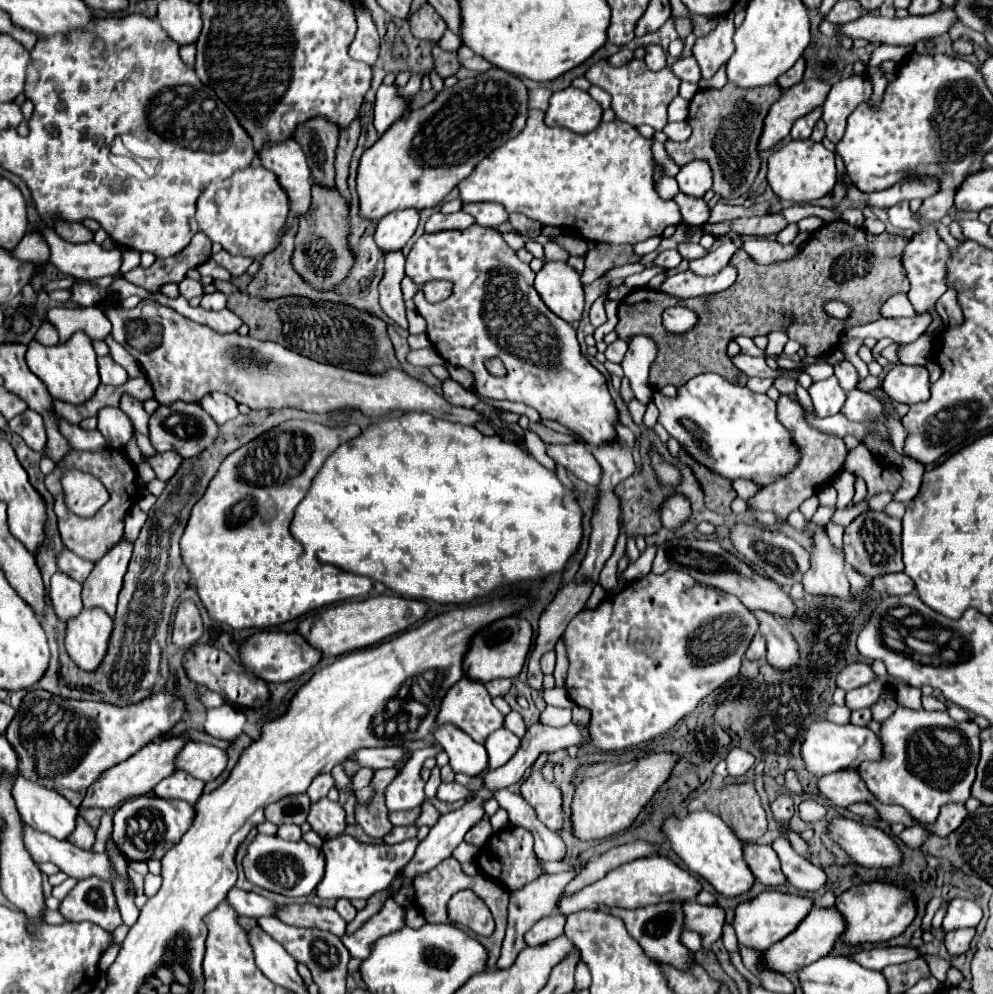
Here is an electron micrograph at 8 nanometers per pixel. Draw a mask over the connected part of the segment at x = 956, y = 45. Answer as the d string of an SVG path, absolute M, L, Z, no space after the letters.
M958 38L952 42L952 50L958 54L958 56L968 56L974 52L974 44L970 40L964 40L964 38Z

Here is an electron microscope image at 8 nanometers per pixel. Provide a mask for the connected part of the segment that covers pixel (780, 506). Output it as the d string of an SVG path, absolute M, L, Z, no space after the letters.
M780 396L776 404L778 404L778 422L784 428L788 428L788 432L792 434L792 442L800 452L800 460L792 472L788 472L782 478L776 478L772 484L766 484L764 488L760 488L748 500L748 508L752 508L752 510L760 510L760 508L762 510L774 510L778 514L780 522L784 522L792 510L796 510L806 498L814 496L822 486L830 484L832 478L842 470L844 458L846 458L846 446L844 446L842 438L822 436L822 432L814 432L814 428L810 428L804 422L802 406L798 402L790 400L788 396Z

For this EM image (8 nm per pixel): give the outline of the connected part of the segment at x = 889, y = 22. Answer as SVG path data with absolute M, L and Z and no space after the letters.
M942 10L942 12L934 12L930 16L906 16L906 18L882 18L882 16L860 16L858 20L852 20L848 24L838 26L838 34L840 36L848 36L852 40L856 38L864 38L866 42L874 42L874 44L894 44L894 46L914 46L914 42L918 40L930 40L936 38L940 34L946 34L950 30L950 26L956 22L958 18L954 16L954 12Z

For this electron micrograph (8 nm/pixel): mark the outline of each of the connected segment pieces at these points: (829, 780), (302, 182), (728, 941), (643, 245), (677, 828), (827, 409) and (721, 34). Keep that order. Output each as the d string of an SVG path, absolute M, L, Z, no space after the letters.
M850 768L818 778L816 786L824 798L828 798L832 804L842 806L842 808L846 808L854 802L868 802L874 798L874 796L870 796L870 790L864 788L858 772L850 770Z
M288 140L286 144L278 144L274 148L264 148L258 156L262 160L262 166L276 174L278 184L290 200L290 212L280 232L284 236L294 224L298 224L298 218L310 210L310 168L296 140Z
M724 923L722 930L722 940L725 948L729 952L738 952L738 940L731 923Z
M658 236L658 238L650 238L650 240L644 240L643 242L633 245L633 250L639 256L646 255L658 248L660 240L662 240L660 236Z
M706 810L688 812L684 818L668 814L660 830L670 842L670 848L688 866L688 870L708 880L716 888L716 892L724 896L738 896L748 892L750 886L754 884L754 874L746 868L746 862L742 860L742 842L714 812L706 812Z
M830 376L826 380L820 380L820 382L814 382L810 388L808 388L810 396L812 396L812 404L814 404L814 410L820 418L824 416L832 416L832 414L838 414L844 400L846 400L846 394L844 390L840 388L836 376Z
M728 12L726 16L720 18L718 26L706 34L696 38L694 46L692 46L692 56L698 60L702 78L712 78L720 66L726 64L726 60L732 56L734 52L734 22L732 22L734 14Z

